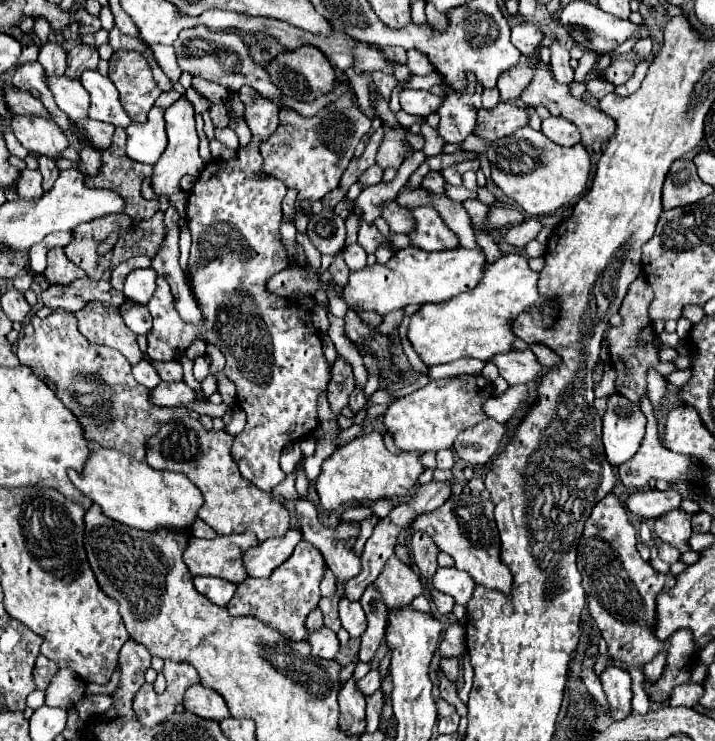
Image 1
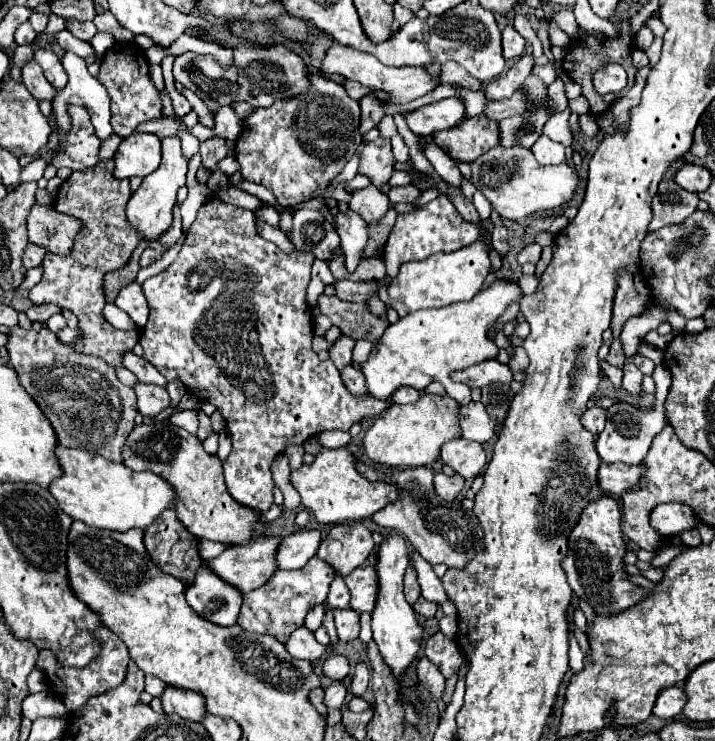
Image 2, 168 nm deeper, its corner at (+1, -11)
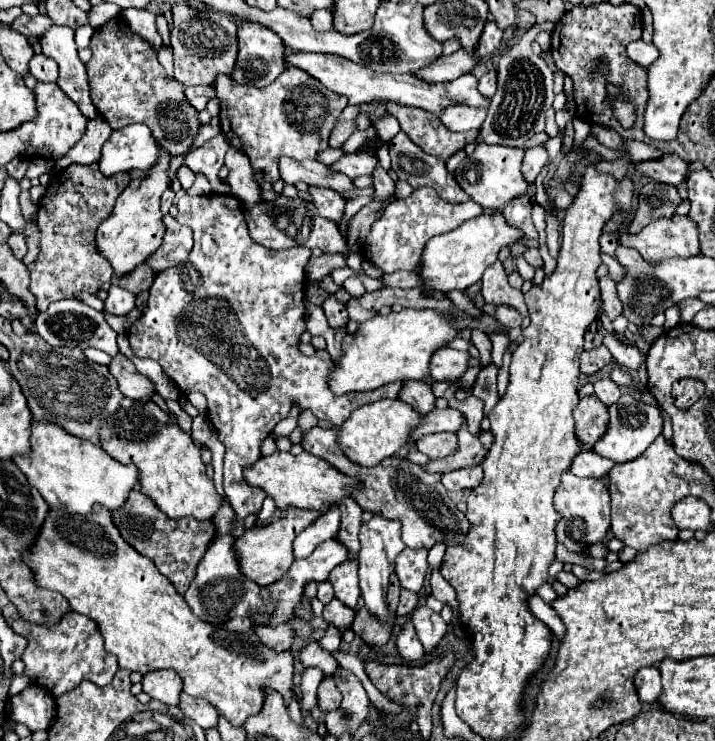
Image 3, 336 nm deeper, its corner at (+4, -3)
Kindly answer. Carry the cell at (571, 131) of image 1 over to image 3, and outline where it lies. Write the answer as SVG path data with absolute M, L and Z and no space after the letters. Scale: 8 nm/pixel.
M543 145L533 147L533 149L529 149L525 153L525 159L523 159L523 165L521 165L521 173L523 173L527 183L535 181L535 177L541 173L545 161L547 161L547 151L545 151Z

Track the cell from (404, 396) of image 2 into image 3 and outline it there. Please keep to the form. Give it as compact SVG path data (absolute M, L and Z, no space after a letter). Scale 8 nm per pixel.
M405 381L399 399L403 399L403 403L407 403L407 405L413 405L413 409L421 415L427 415L435 409L435 395L433 395L431 387L423 381L421 383Z

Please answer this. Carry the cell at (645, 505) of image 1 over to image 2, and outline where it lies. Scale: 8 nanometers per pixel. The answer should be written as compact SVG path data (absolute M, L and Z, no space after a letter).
M664 503L650 513L650 527L660 535L678 535L696 525L696 515L684 503Z

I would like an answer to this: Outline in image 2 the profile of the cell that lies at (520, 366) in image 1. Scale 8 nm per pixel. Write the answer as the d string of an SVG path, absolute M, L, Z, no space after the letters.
M490 359L488 363L480 363L480 367L468 367L468 371L456 371L456 375L452 375L454 381L458 383L466 383L468 387L486 387L490 383L502 383L502 385L510 385L514 381L512 371L508 365L502 365L496 359Z

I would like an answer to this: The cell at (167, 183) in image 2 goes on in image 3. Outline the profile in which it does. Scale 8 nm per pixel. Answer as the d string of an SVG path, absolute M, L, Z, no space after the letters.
M161 151L157 165L151 169L151 175L147 179L133 179L129 187L117 197L111 215L97 229L97 237L95 237L97 251L111 263L113 273L119 279L129 275L161 245L165 229L161 221L163 215L159 211L159 197L169 187L169 175L167 175L169 161L171 155L167 151Z

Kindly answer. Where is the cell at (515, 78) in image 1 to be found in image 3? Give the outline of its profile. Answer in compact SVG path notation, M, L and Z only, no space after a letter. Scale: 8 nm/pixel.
M487 71L481 79L479 79L479 85L477 85L479 93L485 97L485 99L491 99L497 91L497 79L495 79L495 71Z

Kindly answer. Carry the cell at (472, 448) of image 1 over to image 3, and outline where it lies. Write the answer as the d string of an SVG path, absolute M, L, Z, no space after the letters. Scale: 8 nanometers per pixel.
M433 433L419 439L415 447L431 459L443 459L445 455L451 455L457 449L457 439L455 433Z

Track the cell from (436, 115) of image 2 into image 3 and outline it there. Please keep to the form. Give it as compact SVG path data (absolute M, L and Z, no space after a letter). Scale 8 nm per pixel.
M453 105L441 111L439 119L449 127L451 131L471 131L479 129L481 123L487 117L485 107L469 107L469 105Z

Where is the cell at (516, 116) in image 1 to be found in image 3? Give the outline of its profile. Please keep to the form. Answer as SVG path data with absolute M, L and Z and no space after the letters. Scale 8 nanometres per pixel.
M385 101L387 113L395 115L401 131L425 153L447 161L453 153L463 149L467 143L471 143L479 133L455 133L449 131L437 115L429 115L429 111L421 111L417 107L405 107L393 101Z

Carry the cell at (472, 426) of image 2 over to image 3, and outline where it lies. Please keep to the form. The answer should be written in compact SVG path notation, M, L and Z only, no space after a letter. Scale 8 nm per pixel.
M447 407L447 409L435 409L433 413L425 415L421 419L421 423L411 431L407 443L415 443L417 439L421 439L423 435L429 433L439 433L439 431L457 431L457 427L461 427L463 423L463 413L459 409Z

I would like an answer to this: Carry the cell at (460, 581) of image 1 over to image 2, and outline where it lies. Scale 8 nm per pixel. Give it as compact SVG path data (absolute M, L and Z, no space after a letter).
M412 553L410 561L418 571L418 583L422 587L422 597L428 601L434 601L438 605L448 601L448 593L442 585L442 579L432 571L432 565L428 565L428 561L422 559L418 553Z

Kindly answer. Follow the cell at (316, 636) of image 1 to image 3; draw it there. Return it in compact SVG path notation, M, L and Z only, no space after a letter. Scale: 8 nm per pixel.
M287 623L285 625L253 625L253 631L265 647L269 647L277 653L287 651L291 637L293 637L291 625L287 625Z

